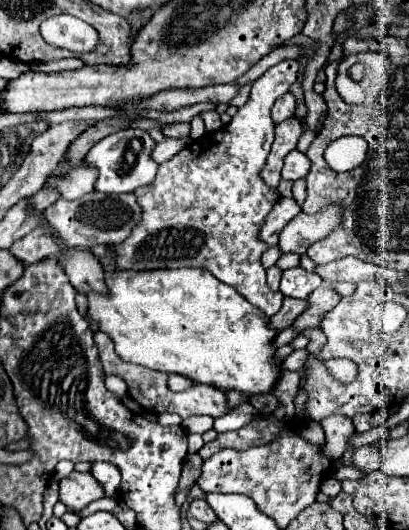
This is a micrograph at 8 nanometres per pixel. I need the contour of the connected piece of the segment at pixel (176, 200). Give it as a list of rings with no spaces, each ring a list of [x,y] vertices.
[[[283,60],[277,66],[269,68],[257,82],[251,86],[251,96],[245,106],[237,110],[233,120],[217,132],[205,134],[199,140],[191,140],[179,154],[175,154],[169,162],[159,166],[157,178],[133,194],[141,206],[143,218],[133,228],[133,234],[121,246],[109,246],[111,256],[101,258],[103,270],[159,270],[159,268],[205,268],[221,282],[233,286],[245,300],[263,310],[269,318],[279,312],[283,294],[273,292],[265,282],[265,270],[261,266],[261,254],[267,250],[265,242],[257,238],[265,216],[277,202],[277,194],[263,184],[259,172],[265,166],[269,156],[269,148],[273,144],[275,124],[271,120],[271,106],[279,96],[289,92],[289,86],[297,80],[299,62]]]

